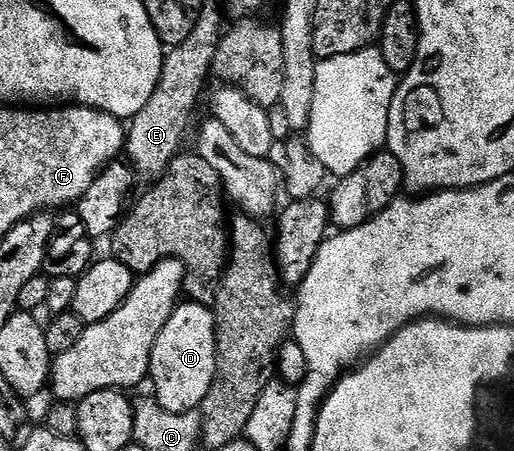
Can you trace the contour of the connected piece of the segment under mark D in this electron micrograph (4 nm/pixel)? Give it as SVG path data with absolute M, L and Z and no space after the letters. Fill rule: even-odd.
M182 302L174 309L171 318L164 324L160 335L156 338L150 359L150 383L154 386L154 398L158 404L172 413L186 413L199 409L208 390L215 380L215 371L218 368L218 343L215 340L215 316L209 305L198 302Z

